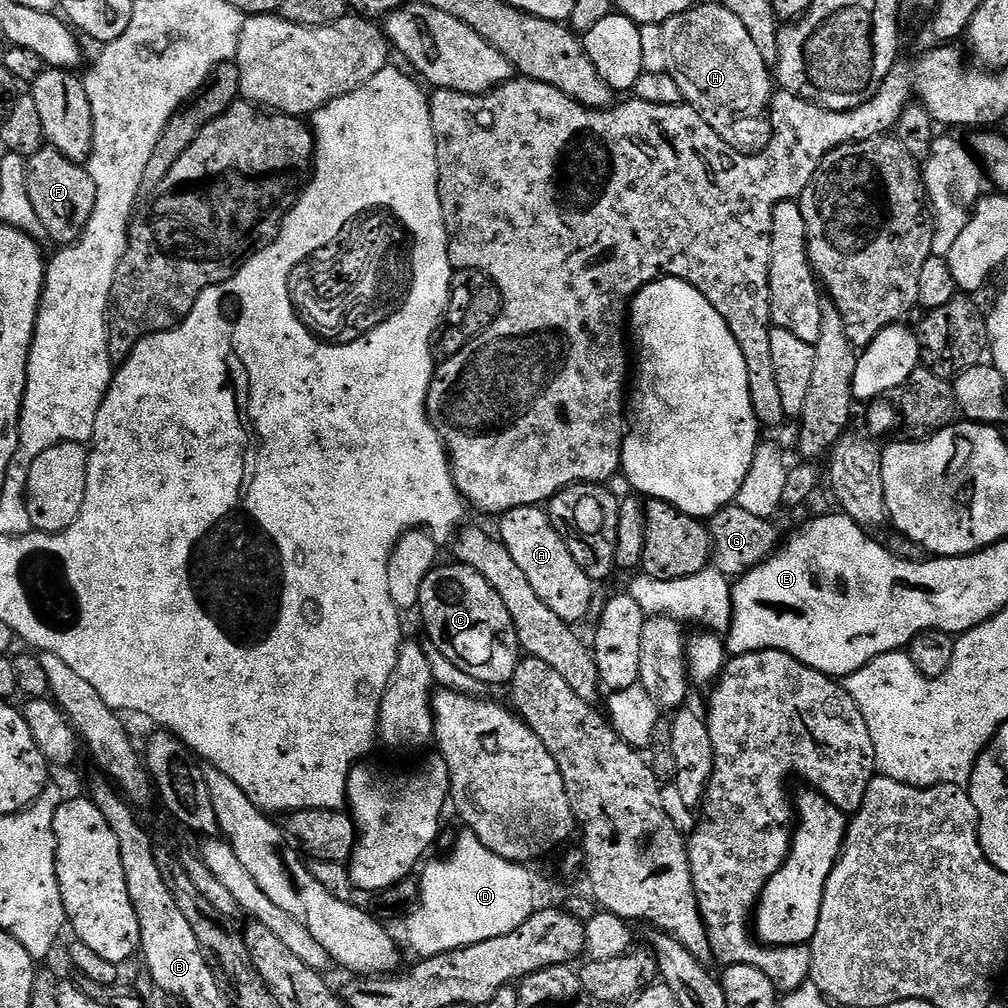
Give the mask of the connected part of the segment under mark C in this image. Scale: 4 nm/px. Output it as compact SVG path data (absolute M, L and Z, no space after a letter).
M451 563L445 568L443 566L433 568L430 574L426 574L426 582L422 582L418 612L424 615L424 624L428 627L427 639L434 646L438 646L438 650L442 650L442 654L446 654L446 658L450 658L450 662L458 666L458 670L466 670L470 678L478 678L478 682L485 686L511 685L514 670L522 658L518 634L514 630L514 618L510 618L510 610L506 610L502 598L498 598L498 590L494 590L490 582L482 578L482 574L478 574L465 564Z

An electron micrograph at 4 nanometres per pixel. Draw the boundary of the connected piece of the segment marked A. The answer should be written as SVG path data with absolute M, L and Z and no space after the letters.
M522 506L503 513L499 520L498 538L525 572L530 586L534 586L534 594L538 594L538 598L558 614L558 618L567 624L579 625L579 620L592 608L594 581L582 566L578 566L578 562L574 562L574 554L570 554L558 530L554 530L547 511L540 506Z

